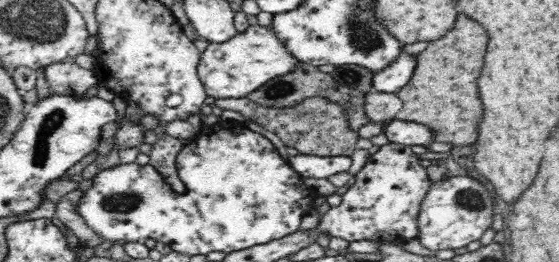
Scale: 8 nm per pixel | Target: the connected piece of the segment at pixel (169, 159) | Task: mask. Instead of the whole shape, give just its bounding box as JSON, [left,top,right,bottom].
[150,131,184,193]

